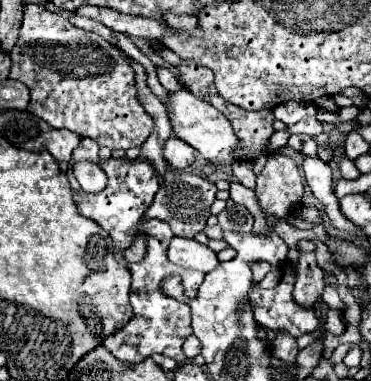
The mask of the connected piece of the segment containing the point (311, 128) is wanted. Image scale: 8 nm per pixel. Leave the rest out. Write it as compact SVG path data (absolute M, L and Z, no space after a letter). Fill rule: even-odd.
M315 117L301 119L299 123L295 123L295 125L289 127L289 133L307 133L311 137L317 137L321 131L323 131L323 127L321 127L321 123Z

